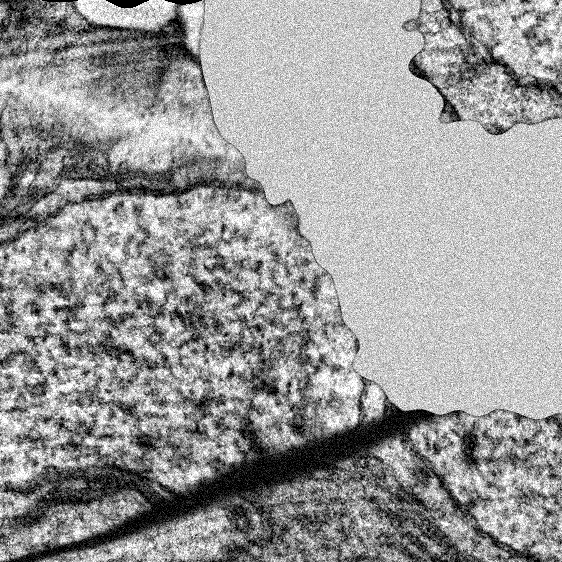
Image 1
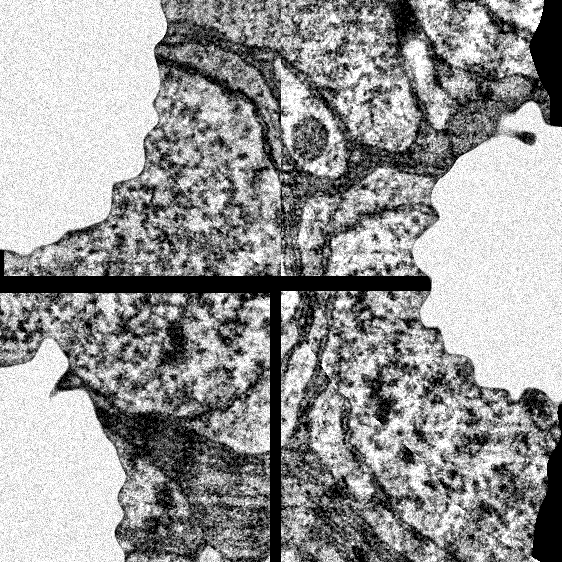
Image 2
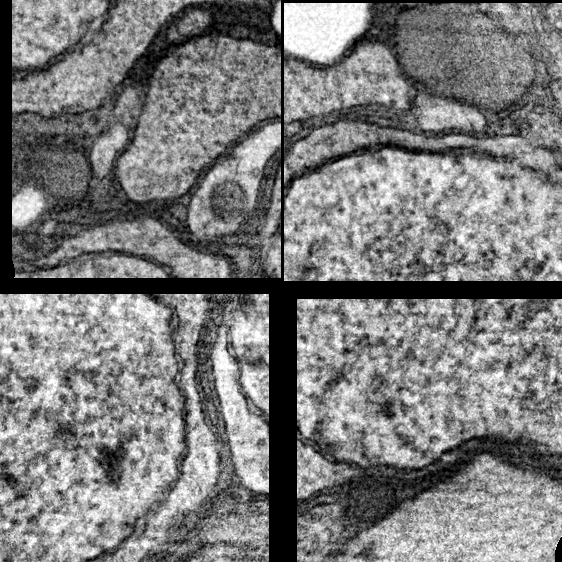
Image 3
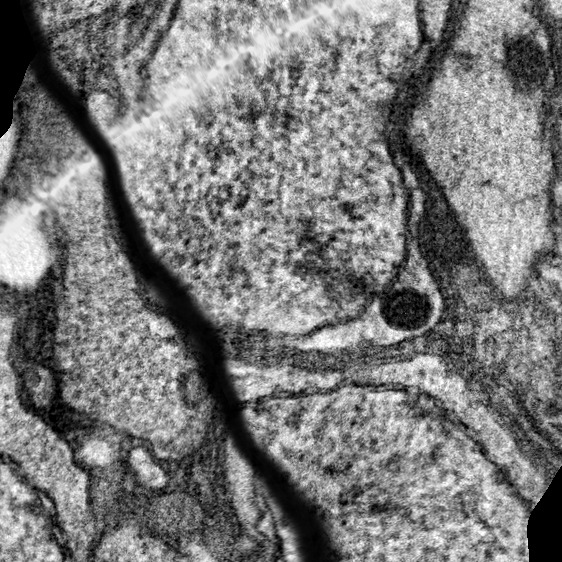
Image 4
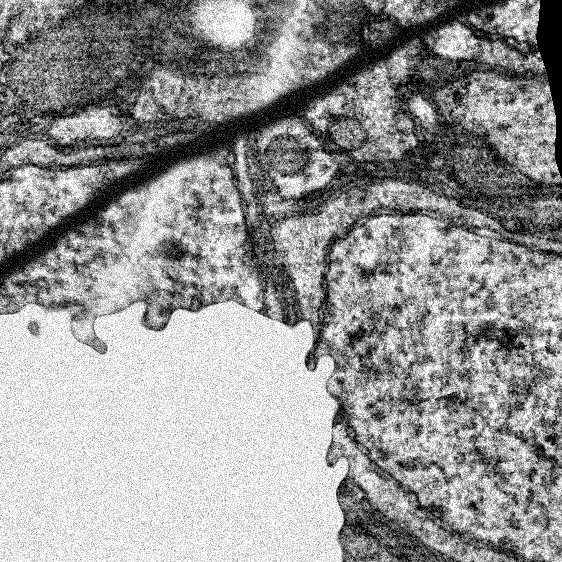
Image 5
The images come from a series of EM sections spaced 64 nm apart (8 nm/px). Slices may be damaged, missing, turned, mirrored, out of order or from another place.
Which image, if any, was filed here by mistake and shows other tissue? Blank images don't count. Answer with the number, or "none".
none

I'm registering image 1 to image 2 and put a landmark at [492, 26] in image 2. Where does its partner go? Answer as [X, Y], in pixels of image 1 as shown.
[515, 86]

